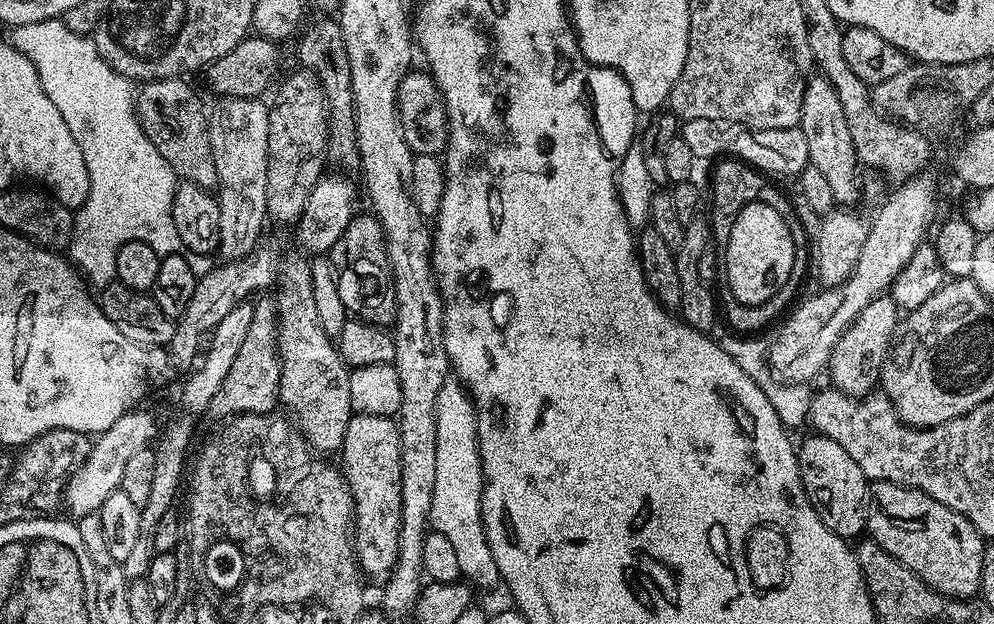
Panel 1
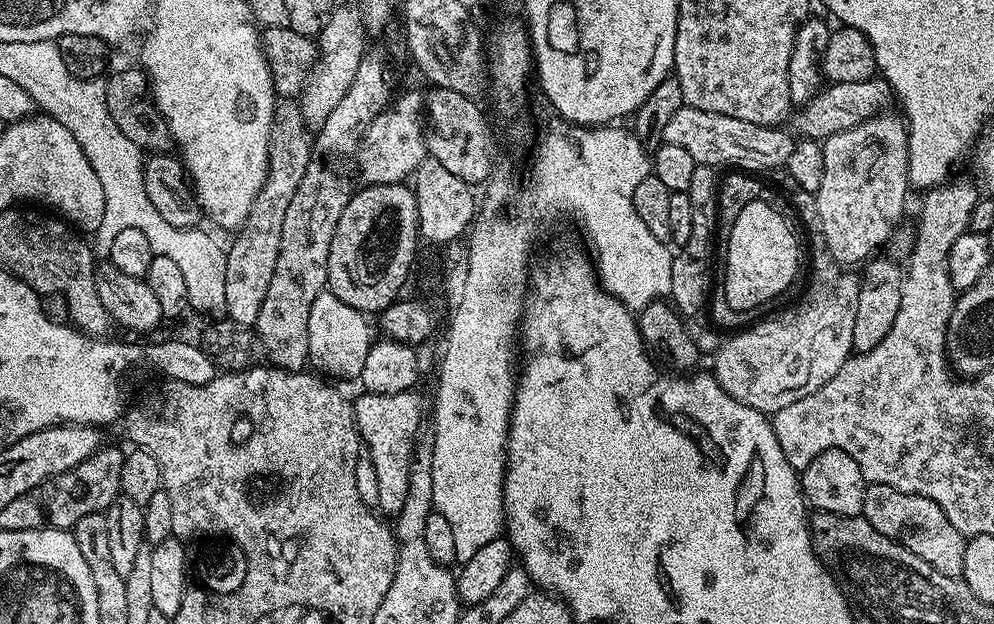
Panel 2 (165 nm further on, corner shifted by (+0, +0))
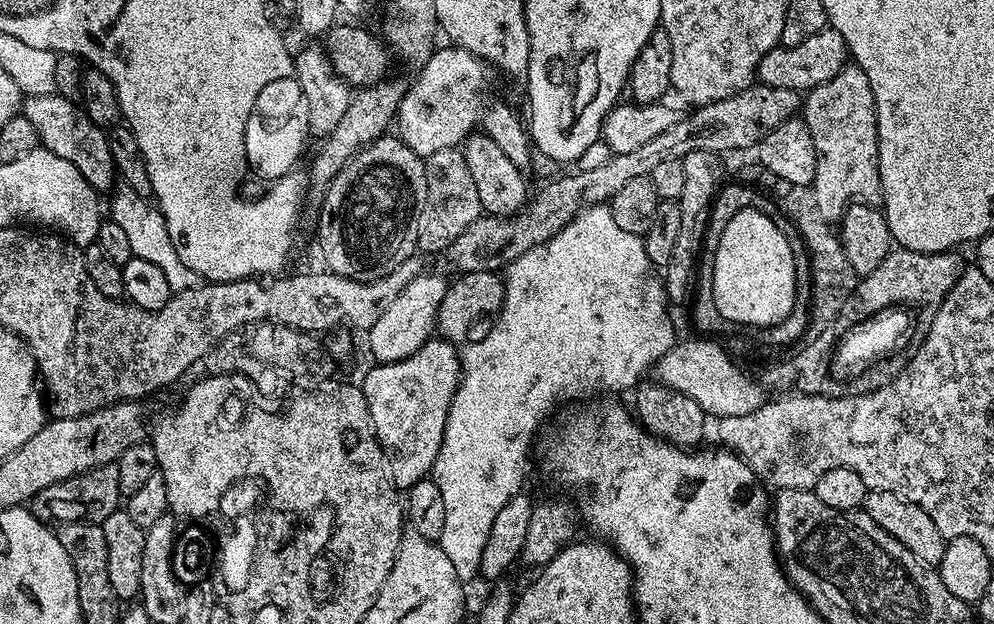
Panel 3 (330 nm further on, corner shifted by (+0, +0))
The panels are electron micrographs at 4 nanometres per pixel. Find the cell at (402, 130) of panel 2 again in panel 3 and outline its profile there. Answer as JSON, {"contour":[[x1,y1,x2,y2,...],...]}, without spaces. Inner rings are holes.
{"contour":[[459,46,447,47,437,47,430,59,418,69,415,73,416,81,413,79,409,83,400,108,396,112,394,128,400,141,406,146,410,146,410,150,414,150,414,154,418,154,422,158,427,158,438,150,460,148,479,125,482,109,486,104,486,100,483,100,480,95,488,88,489,65,485,64,481,57,470,54,470,50]]}

